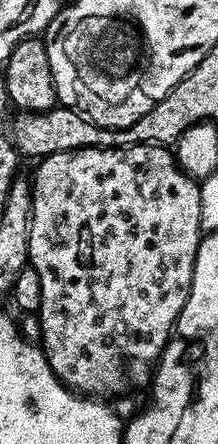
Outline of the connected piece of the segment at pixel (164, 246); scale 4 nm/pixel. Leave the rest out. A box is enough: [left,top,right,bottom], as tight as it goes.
[27,143,201,399]

